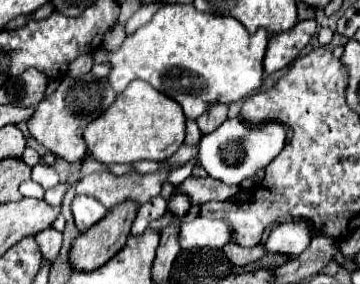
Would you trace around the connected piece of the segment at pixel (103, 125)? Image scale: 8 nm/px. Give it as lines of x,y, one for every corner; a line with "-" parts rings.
132,80
128,88
116,96
112,106
84,130
84,140
94,154
94,160
106,166
132,164
138,160
166,160
170,154
174,154
174,150
178,150
184,136
186,126
180,104
154,90
144,80

